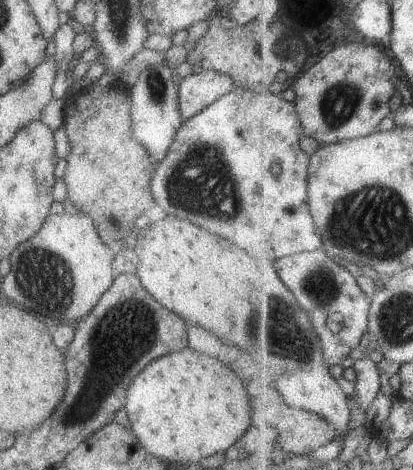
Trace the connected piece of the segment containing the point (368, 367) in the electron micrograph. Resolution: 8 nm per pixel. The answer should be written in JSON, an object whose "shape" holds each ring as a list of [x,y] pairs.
{"shape":[[[370,358],[355,361],[353,368],[357,371],[353,399],[361,410],[369,410],[373,400],[381,392],[382,371],[377,369],[377,362],[375,363]]]}

